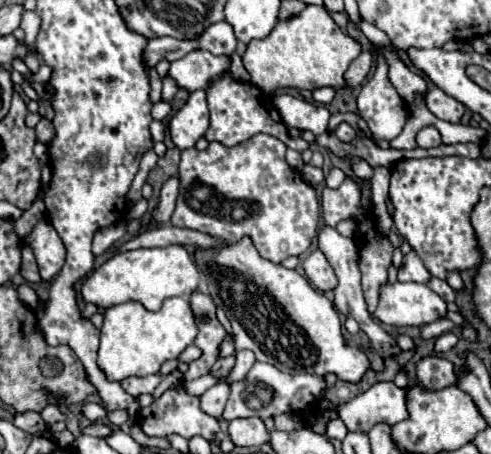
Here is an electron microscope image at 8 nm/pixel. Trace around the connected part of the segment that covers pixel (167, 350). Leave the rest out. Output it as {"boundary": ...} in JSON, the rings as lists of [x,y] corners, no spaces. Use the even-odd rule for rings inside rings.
{"boundary":[[[169,298],[163,302],[161,310],[151,312],[141,302],[125,302],[105,310],[105,320],[101,328],[99,364],[101,370],[113,382],[121,382],[129,376],[149,376],[157,374],[165,360],[175,360],[189,344],[193,344],[199,328],[187,298]]]}

